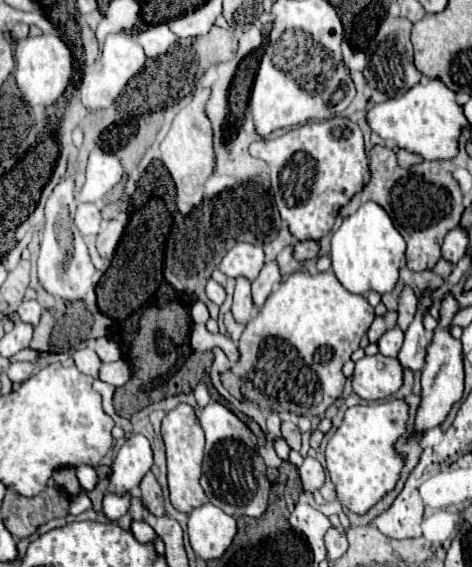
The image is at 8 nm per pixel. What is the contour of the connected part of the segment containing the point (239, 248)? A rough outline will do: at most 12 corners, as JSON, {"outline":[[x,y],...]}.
{"outline":[[237,243],[219,269],[253,281],[263,267],[261,247]]}

